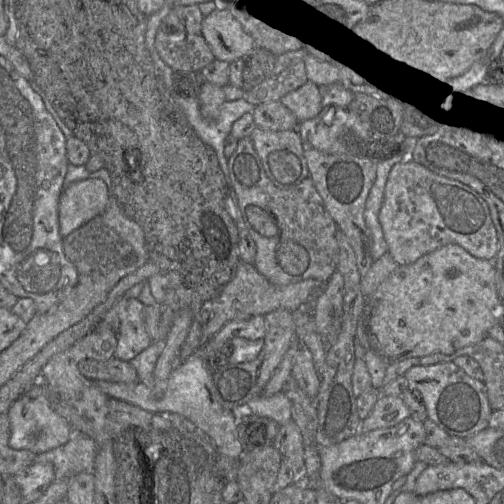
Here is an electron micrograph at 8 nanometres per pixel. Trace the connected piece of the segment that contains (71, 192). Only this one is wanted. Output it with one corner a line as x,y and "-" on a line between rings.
88,178
66,186
59,200
59,229
63,237
102,213
110,191
102,179

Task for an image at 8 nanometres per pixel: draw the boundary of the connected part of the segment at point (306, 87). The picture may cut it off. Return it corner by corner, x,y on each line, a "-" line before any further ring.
310,78
280,100
299,121
317,116
325,107
322,87

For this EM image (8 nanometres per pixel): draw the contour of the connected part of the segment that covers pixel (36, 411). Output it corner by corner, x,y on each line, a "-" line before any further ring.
23,394
8,410
10,422
9,445
14,449
25,449
36,454
66,444
75,433
70,423
52,406
48,397
30,398

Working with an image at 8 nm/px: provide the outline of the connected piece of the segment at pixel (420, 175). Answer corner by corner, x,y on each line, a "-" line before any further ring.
406,158
393,166
385,187
379,220
388,252
398,265
411,264
421,256
447,244
457,244
472,256
487,261
493,261
498,252
496,229
482,197
469,186
440,176
411,158

